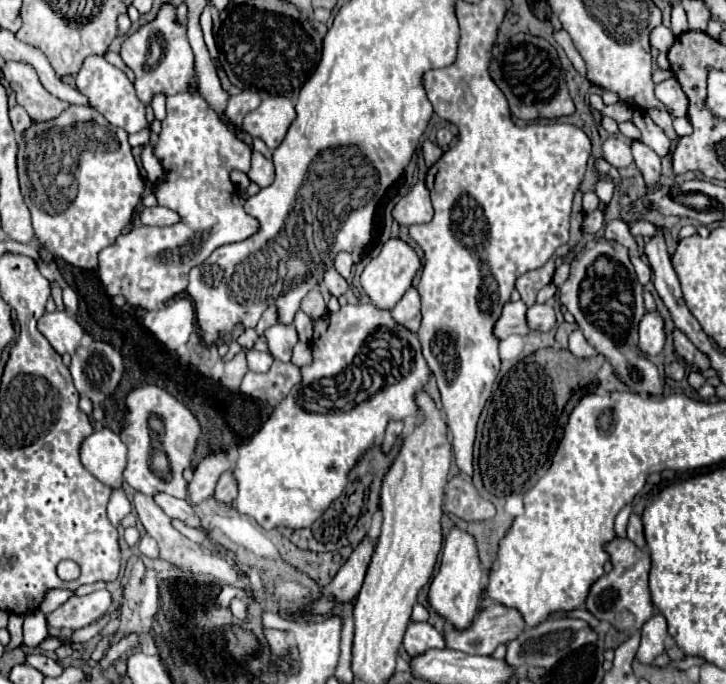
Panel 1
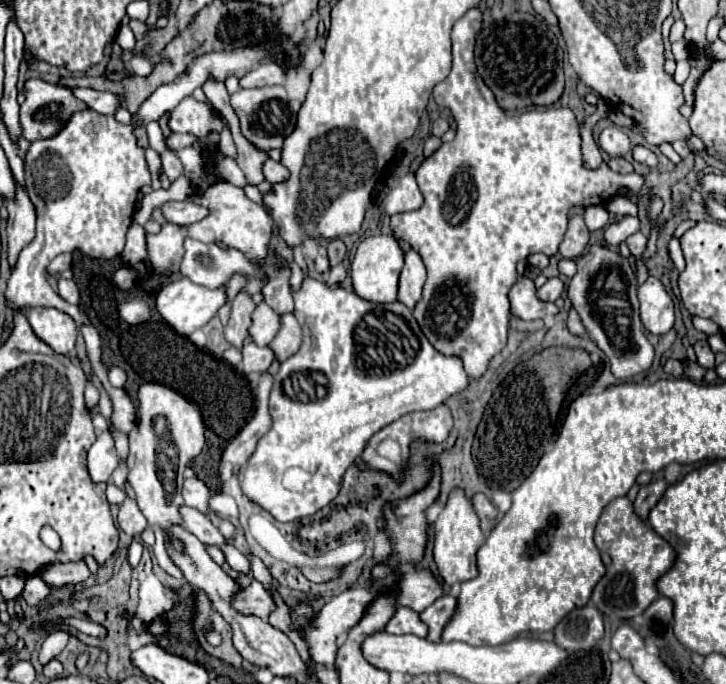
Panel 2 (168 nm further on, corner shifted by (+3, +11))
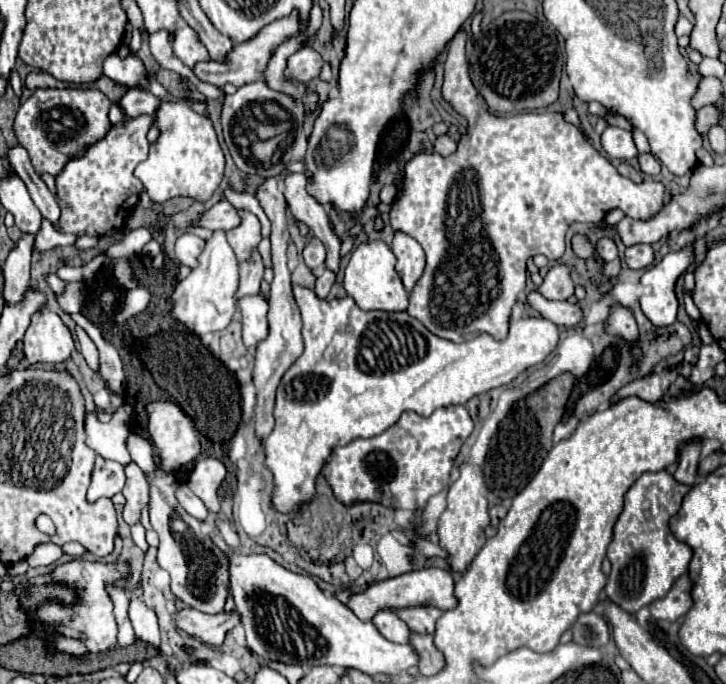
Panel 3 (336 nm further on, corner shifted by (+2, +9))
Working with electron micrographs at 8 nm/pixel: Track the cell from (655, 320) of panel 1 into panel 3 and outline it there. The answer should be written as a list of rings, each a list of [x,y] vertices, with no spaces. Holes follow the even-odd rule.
[[[683,246],[677,252],[669,252],[663,260],[645,270],[641,276],[641,310],[655,326],[669,326],[677,318],[675,284],[681,274],[689,270],[695,260],[693,246]]]

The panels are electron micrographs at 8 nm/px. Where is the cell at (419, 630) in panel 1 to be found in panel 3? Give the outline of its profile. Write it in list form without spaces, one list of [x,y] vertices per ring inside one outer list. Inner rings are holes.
[[[379,610],[371,622],[377,626],[377,630],[387,640],[397,642],[397,644],[409,642],[409,628],[405,626],[405,622],[401,622],[401,618],[397,618],[397,614],[393,614],[389,610]]]

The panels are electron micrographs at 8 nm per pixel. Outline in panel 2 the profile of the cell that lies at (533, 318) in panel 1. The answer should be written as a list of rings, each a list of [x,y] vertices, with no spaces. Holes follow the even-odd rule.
[[[550,278],[550,280],[538,290],[538,298],[540,298],[542,302],[556,302],[556,300],[560,298],[562,290],[564,290],[564,284],[562,284],[558,278]]]

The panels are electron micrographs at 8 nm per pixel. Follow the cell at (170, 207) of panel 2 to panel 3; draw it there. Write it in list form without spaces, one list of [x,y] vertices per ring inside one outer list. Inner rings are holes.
[[[221,200],[213,208],[203,212],[203,218],[199,220],[199,224],[209,230],[219,230],[219,228],[231,230],[241,224],[241,218],[237,214],[237,208],[233,208],[227,200]]]

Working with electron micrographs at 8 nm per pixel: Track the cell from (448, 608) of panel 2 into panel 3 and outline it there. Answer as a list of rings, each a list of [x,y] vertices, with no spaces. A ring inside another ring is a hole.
[[[419,606],[419,608],[393,608],[393,612],[407,622],[411,630],[417,630],[419,634],[431,634],[435,632],[435,622],[441,616],[441,610],[431,606]]]

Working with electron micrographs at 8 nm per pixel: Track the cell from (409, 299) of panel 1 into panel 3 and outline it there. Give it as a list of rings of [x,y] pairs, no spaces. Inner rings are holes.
[[[395,232],[391,250],[397,256],[397,274],[401,276],[405,288],[411,292],[417,278],[421,278],[425,270],[425,252],[419,242],[405,232]]]

